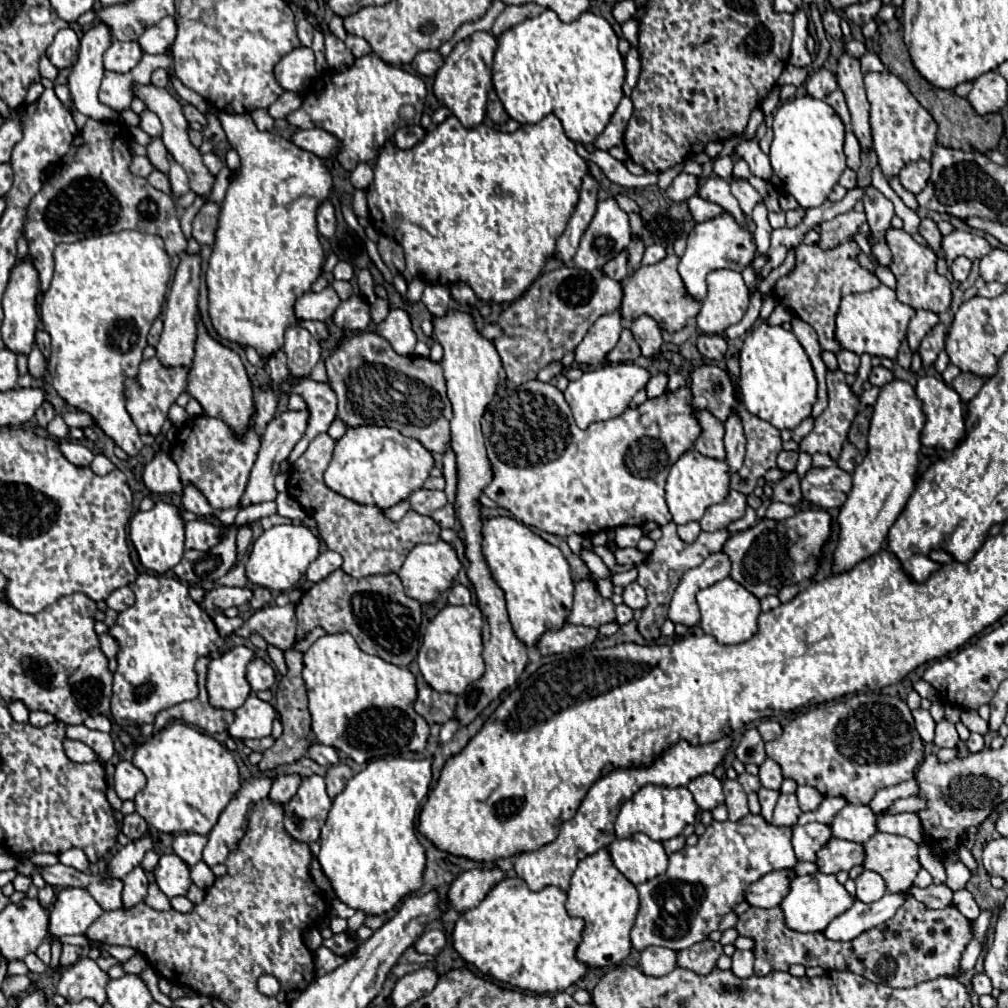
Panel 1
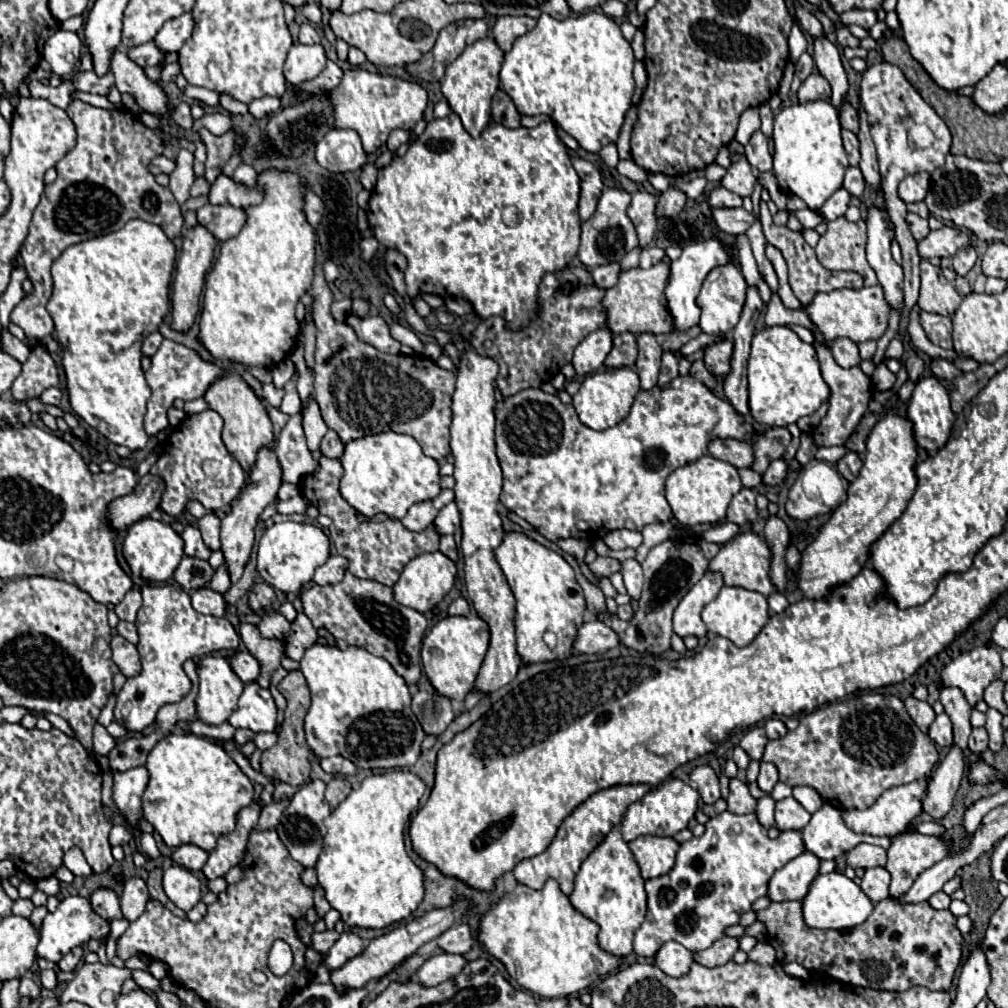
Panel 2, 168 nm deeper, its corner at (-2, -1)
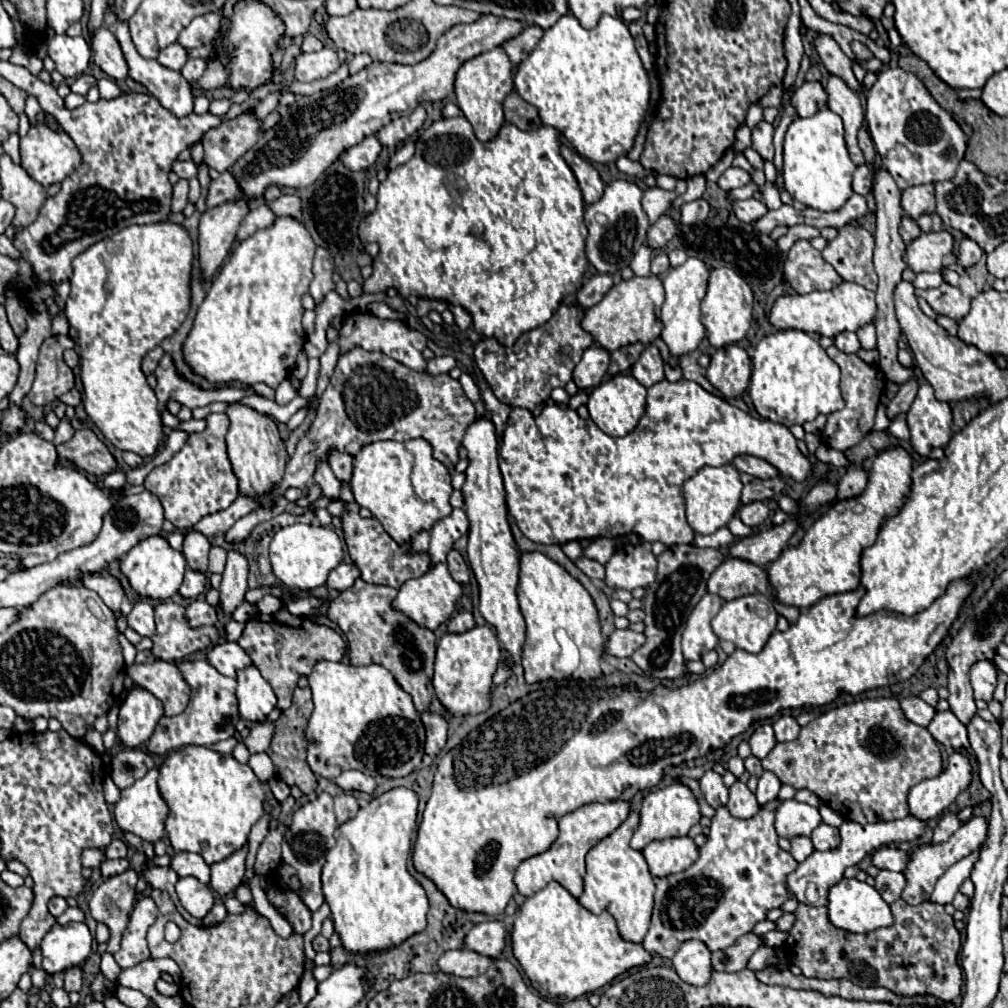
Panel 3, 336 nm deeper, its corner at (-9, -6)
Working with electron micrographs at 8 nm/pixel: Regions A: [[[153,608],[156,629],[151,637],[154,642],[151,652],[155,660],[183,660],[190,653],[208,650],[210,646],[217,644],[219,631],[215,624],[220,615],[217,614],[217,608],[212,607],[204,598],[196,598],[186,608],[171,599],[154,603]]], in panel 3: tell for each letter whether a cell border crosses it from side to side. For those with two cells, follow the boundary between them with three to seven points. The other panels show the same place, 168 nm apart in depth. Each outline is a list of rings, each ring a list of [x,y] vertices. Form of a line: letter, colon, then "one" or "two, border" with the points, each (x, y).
A: two, border (185, 608), (183, 616), (188, 625), (194, 628), (203, 625), (214, 626)

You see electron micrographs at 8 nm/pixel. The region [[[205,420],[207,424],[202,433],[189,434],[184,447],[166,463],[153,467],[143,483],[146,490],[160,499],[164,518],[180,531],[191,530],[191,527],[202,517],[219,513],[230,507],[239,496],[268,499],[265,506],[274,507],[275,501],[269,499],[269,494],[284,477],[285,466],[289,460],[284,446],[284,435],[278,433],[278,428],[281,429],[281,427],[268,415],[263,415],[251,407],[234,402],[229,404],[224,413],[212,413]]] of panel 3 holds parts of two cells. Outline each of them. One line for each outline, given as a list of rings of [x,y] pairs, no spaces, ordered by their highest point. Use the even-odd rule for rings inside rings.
[[[238,402],[229,404],[228,409],[225,411],[226,415],[230,420],[230,427],[228,434],[225,437],[225,442],[227,446],[227,454],[230,458],[230,463],[232,464],[232,471],[238,479],[238,493],[239,496],[253,497],[259,499],[268,499],[267,508],[274,507],[274,500],[269,499],[269,494],[272,490],[280,483],[281,478],[285,474],[285,466],[289,460],[289,455],[287,453],[286,447],[284,446],[284,435],[278,433],[278,428],[281,429],[280,425],[275,422],[274,419],[268,417],[268,415],[263,415],[254,411],[251,407],[246,407],[246,405],[240,405]]]
[[[226,412],[212,413],[205,418],[207,421],[206,428],[202,433],[189,434],[185,445],[178,453],[175,453],[171,459],[167,460],[162,465],[153,467],[152,471],[148,473],[143,486],[150,491],[152,495],[160,499],[164,511],[164,518],[170,521],[177,530],[187,531],[198,523],[202,517],[219,513],[220,511],[230,507],[233,501],[239,497],[238,493],[238,479],[232,471],[232,464],[227,454],[227,446],[225,437],[228,434],[230,427],[230,420]]]

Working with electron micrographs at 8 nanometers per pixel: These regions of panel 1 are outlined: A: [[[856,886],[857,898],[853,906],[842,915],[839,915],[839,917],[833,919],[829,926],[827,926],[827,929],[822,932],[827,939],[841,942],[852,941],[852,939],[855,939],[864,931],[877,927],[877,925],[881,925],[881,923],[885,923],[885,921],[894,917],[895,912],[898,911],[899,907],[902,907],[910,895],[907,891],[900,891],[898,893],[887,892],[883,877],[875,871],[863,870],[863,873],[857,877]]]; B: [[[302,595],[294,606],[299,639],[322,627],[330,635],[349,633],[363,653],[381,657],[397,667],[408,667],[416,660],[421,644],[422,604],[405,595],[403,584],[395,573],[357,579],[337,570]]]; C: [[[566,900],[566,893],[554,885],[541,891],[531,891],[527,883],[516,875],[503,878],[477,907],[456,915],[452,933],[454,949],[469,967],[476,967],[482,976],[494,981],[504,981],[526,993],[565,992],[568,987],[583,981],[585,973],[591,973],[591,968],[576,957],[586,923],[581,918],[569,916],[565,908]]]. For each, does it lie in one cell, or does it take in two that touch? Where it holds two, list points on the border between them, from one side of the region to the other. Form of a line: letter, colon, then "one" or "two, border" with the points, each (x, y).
A: two, border (886, 892), (871, 902), (856, 900)
B: one
C: one

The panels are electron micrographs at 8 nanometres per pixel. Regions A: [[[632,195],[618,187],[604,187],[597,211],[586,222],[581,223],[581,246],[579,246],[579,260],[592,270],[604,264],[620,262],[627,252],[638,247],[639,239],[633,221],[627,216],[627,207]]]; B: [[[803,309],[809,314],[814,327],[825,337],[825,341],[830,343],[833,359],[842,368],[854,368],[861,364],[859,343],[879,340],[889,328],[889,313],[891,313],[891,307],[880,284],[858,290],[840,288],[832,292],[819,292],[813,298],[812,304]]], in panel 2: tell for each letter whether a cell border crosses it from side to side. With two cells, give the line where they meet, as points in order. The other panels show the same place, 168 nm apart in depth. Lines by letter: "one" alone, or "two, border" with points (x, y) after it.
A: one
B: two, border (829, 342), (838, 337), (848, 337), (857, 345)

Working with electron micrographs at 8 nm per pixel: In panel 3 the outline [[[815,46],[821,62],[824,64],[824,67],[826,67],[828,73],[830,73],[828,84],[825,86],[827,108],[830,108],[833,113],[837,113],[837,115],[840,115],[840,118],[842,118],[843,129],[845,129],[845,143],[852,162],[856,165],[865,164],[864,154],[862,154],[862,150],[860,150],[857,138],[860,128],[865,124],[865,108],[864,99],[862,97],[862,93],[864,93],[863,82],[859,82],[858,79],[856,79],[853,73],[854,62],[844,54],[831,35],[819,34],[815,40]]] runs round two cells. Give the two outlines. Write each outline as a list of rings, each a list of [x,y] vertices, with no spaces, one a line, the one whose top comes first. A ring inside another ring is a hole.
[[[819,34],[815,40],[815,46],[821,62],[826,67],[828,73],[830,73],[829,75],[847,82],[847,86],[851,90],[855,90],[856,94],[862,95],[864,93],[863,82],[859,82],[856,76],[854,76],[854,62],[844,54],[836,40],[831,35]]]
[[[830,76],[825,86],[827,108],[840,115],[845,129],[845,143],[850,159],[856,165],[865,164],[864,154],[859,147],[858,133],[865,124],[865,108],[862,95],[856,94],[842,79]]]

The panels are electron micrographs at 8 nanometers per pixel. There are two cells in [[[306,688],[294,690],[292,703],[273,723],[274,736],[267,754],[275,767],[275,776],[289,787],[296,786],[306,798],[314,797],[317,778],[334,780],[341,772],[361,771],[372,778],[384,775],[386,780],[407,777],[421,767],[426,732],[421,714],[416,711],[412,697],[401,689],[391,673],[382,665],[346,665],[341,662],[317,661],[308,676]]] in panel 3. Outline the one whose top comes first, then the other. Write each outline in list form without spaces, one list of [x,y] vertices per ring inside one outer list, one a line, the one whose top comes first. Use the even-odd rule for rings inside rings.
[[[317,661],[307,679],[314,707],[305,729],[308,741],[306,761],[316,778],[334,780],[341,772],[355,770],[375,779],[380,778],[378,775],[384,775],[386,780],[390,780],[407,777],[421,767],[426,740],[421,714],[416,711],[412,697],[401,689],[382,665],[356,666]]]
[[[309,686],[295,689],[290,707],[284,709],[279,719],[273,723],[275,726],[274,736],[272,736],[270,748],[267,750],[267,754],[272,759],[275,767],[274,777],[278,777],[280,781],[284,781],[289,787],[295,785],[305,794],[306,798],[314,797],[314,791],[318,787],[316,775],[312,773],[306,761],[308,741],[306,740],[305,729],[313,707],[312,693]]]

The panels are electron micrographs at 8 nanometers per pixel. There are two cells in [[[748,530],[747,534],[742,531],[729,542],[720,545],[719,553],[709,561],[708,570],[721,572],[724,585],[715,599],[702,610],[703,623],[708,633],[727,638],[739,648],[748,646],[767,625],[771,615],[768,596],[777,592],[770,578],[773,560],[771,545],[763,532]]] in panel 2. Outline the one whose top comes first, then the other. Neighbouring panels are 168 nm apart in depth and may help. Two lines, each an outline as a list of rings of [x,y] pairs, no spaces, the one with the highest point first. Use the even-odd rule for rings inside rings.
[[[748,530],[747,534],[742,531],[729,542],[720,545],[719,553],[709,561],[708,570],[721,572],[726,586],[745,588],[745,590],[759,592],[762,596],[768,597],[770,594],[777,592],[777,588],[775,588],[775,584],[770,578],[773,560],[771,545],[767,542],[763,532]]]
[[[723,585],[715,599],[708,602],[702,610],[703,623],[708,633],[727,638],[739,648],[748,646],[759,635],[761,629],[767,625],[770,615],[768,597],[752,590],[726,585]]]

